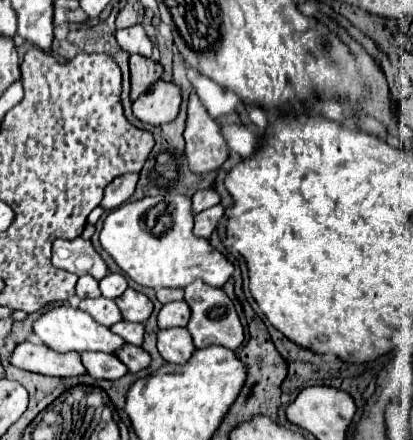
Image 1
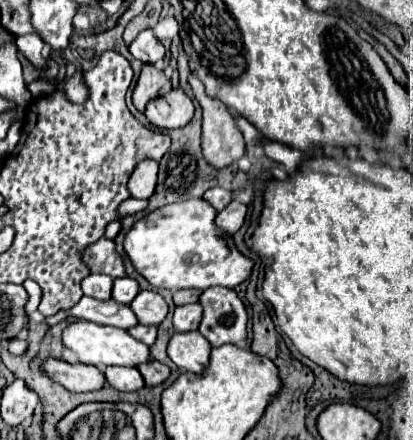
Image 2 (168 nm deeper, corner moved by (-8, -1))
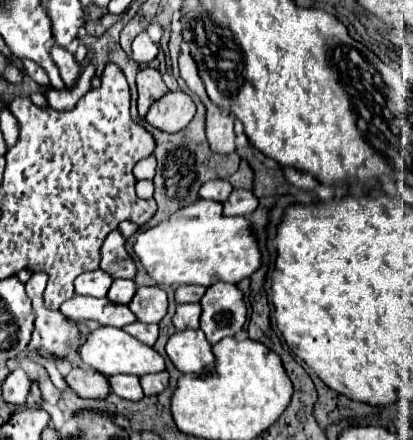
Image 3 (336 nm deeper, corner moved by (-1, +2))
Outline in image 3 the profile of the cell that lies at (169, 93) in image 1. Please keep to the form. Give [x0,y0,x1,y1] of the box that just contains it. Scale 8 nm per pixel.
[145,91,195,133]

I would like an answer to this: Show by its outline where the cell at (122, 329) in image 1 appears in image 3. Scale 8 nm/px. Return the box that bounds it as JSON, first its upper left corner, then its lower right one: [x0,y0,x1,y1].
[123,323,159,345]

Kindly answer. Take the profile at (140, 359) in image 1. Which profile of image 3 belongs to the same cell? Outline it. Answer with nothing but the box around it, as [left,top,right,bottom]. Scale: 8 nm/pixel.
[141,373,169,395]

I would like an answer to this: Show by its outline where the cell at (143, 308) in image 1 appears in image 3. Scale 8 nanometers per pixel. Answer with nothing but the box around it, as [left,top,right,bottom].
[129,287,169,323]

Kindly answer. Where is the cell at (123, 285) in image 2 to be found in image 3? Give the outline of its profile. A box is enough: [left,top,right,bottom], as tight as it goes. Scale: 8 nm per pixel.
[107,279,137,305]

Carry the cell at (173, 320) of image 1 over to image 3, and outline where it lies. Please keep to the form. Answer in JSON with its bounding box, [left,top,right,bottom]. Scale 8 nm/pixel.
[173,303,201,331]

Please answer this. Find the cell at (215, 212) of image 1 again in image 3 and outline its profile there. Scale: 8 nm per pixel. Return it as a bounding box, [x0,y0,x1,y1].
[223,189,259,217]

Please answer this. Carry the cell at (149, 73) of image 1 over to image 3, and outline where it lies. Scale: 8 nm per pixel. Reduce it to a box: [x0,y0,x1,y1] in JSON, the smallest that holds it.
[137,67,167,117]

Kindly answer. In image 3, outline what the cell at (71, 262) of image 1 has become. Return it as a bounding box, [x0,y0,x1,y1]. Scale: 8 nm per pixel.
[101,231,137,279]

